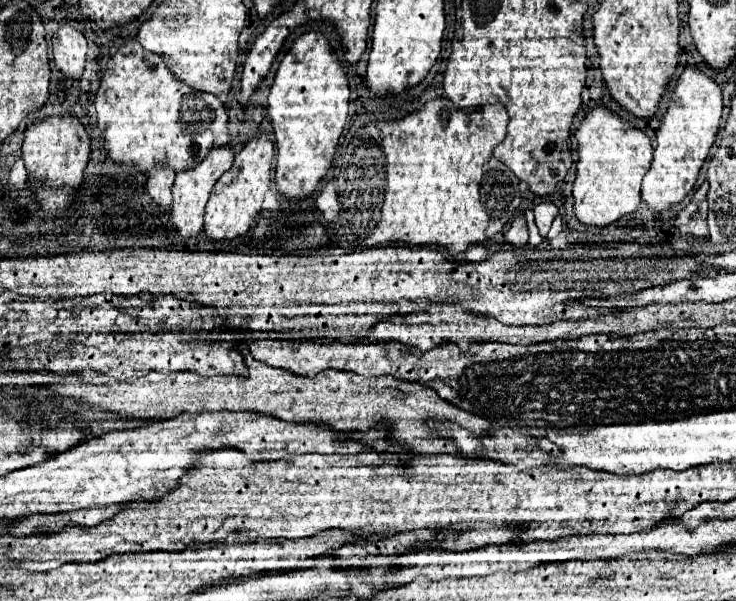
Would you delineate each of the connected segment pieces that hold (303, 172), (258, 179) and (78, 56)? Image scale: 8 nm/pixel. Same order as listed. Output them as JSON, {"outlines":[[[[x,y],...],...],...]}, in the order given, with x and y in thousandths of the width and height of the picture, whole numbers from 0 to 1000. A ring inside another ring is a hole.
{"outlines":[[[[421,52],[399,68],[378,111],[364,158],[364,191],[375,228],[375,318],[399,334],[418,331],[451,278],[451,265],[473,195],[476,148],[470,125],[448,88],[446,65]]],[[[361,225],[332,241],[332,248],[321,258],[318,275],[307,285],[299,301],[291,308],[285,334],[280,341],[277,358],[277,388],[285,401],[315,401],[332,394],[340,378],[345,378],[348,364],[356,354],[356,334],[361,318],[367,314],[367,281],[372,265],[372,241]]],[[[82,45],[71,62],[71,88],[76,115],[87,131],[111,131],[117,105],[117,65],[101,45]]]]}

